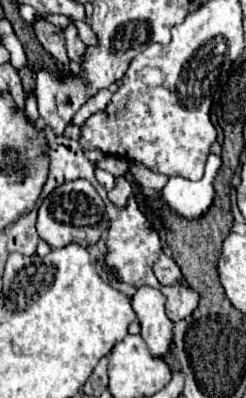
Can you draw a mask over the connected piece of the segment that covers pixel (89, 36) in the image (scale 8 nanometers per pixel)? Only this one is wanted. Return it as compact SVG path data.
M73 21L75 29L77 29L77 35L79 39L85 43L85 45L95 45L95 35L91 33L91 27L85 23L85 21Z

